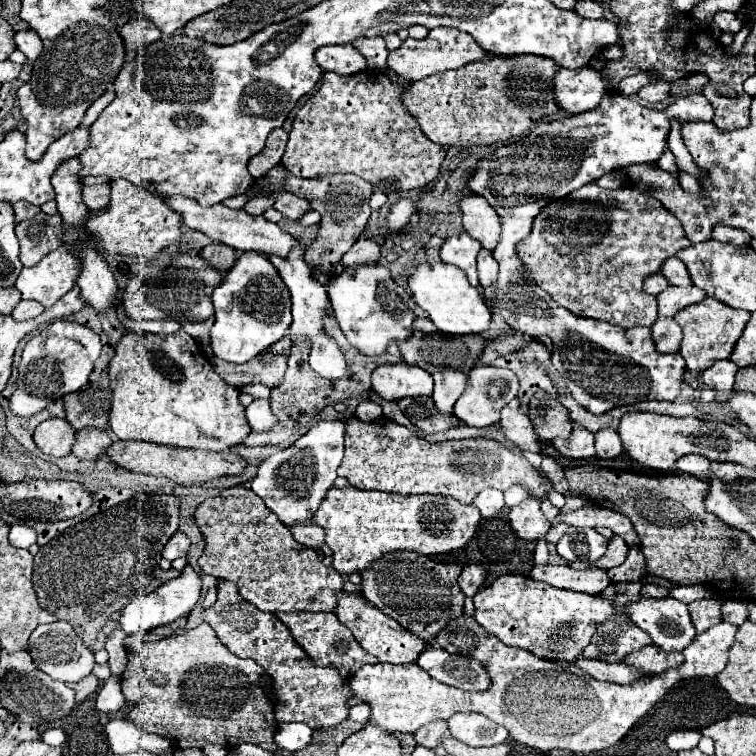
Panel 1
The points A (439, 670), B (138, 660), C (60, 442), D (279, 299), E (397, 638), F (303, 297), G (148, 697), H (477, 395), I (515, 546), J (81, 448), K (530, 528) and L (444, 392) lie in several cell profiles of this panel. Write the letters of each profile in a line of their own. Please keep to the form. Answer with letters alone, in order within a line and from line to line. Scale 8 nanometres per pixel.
A
B G
C
D
E
F
H
I
J
K
L

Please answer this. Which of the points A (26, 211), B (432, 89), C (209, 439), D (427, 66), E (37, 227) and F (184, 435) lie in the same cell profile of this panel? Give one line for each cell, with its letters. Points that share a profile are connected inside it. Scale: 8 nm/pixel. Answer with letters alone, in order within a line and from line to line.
A
B
C F
D
E

